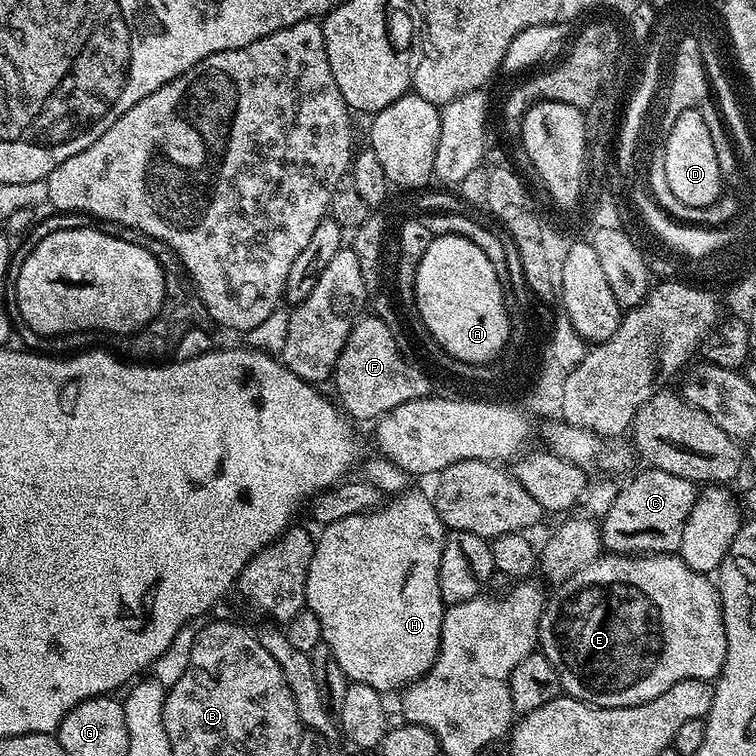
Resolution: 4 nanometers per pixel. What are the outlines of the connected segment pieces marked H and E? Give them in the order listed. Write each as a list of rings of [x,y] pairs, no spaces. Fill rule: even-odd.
[[[409,490],[393,495],[389,500],[392,500],[389,504],[388,501],[381,503],[380,507],[373,508],[370,512],[362,512],[357,516],[342,518],[333,524],[323,525],[321,532],[324,533],[316,540],[314,558],[310,558],[310,570],[306,574],[306,608],[307,611],[316,615],[322,626],[323,643],[330,646],[334,658],[338,658],[338,666],[342,666],[349,681],[370,686],[375,692],[381,694],[396,691],[399,693],[414,681],[421,680],[430,670],[440,649],[440,631],[446,607],[442,594],[438,590],[438,562],[442,558],[446,529],[444,523],[440,521],[440,515],[436,513],[433,497],[429,493],[427,496],[424,492]]]
[[[601,554],[594,562],[582,566],[582,570],[578,570],[570,578],[555,585],[556,593],[547,597],[544,613],[540,616],[539,651],[543,652],[546,658],[550,658],[554,670],[560,675],[561,689],[574,699],[592,704],[595,708],[621,708],[641,704],[658,698],[658,694],[670,690],[670,686],[683,680],[715,681],[726,658],[728,631],[724,625],[724,611],[720,609],[717,585],[713,581],[711,584],[708,580],[711,579],[705,573],[695,572],[676,554]]]

